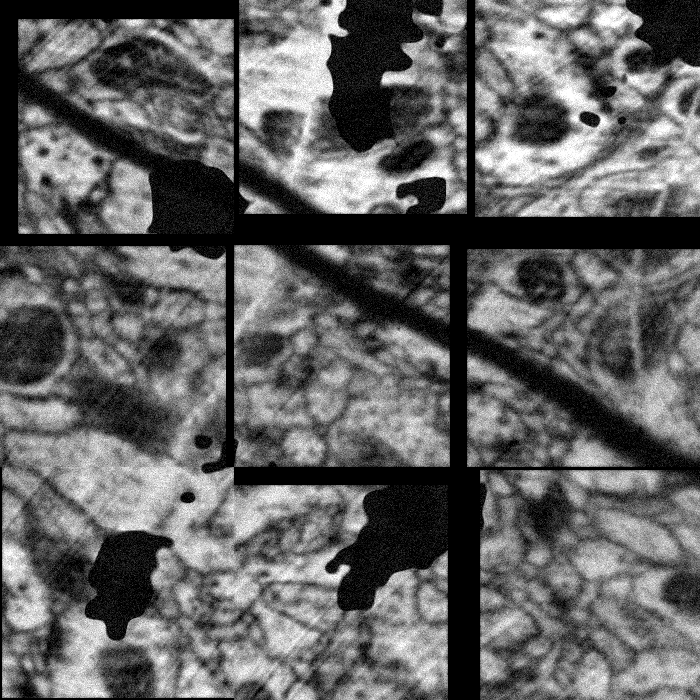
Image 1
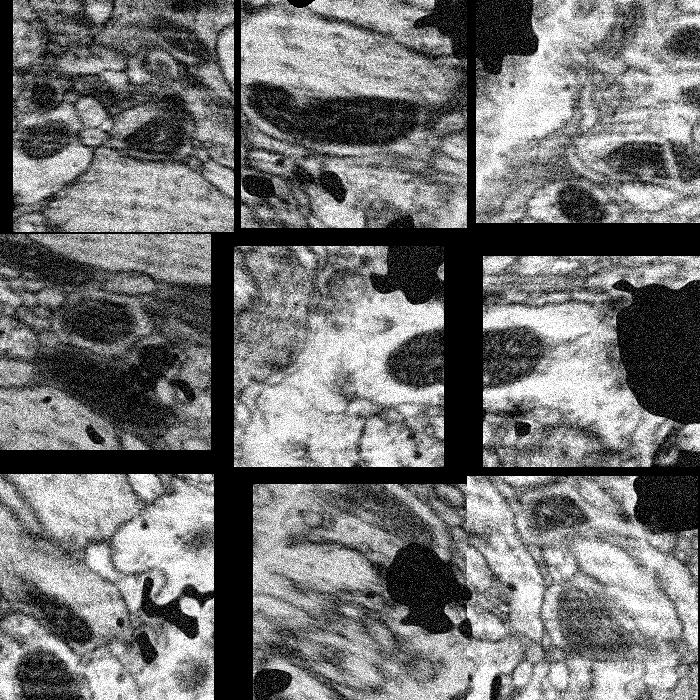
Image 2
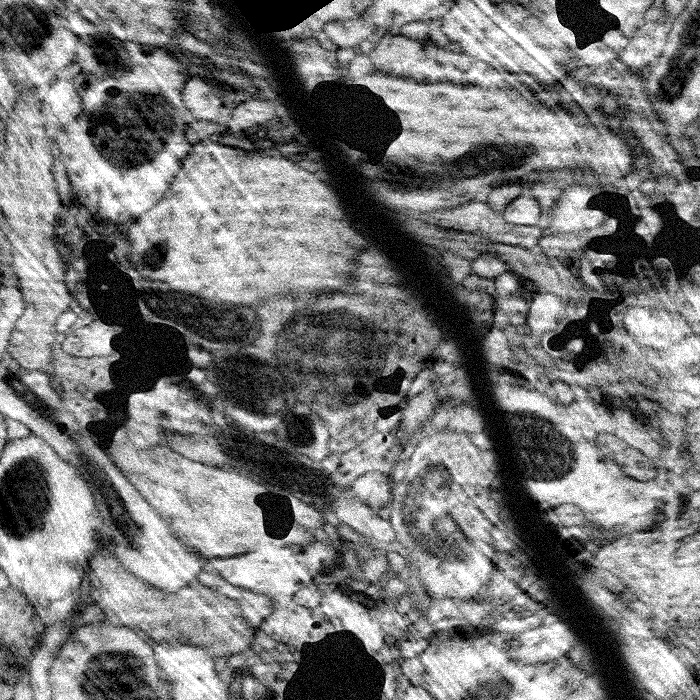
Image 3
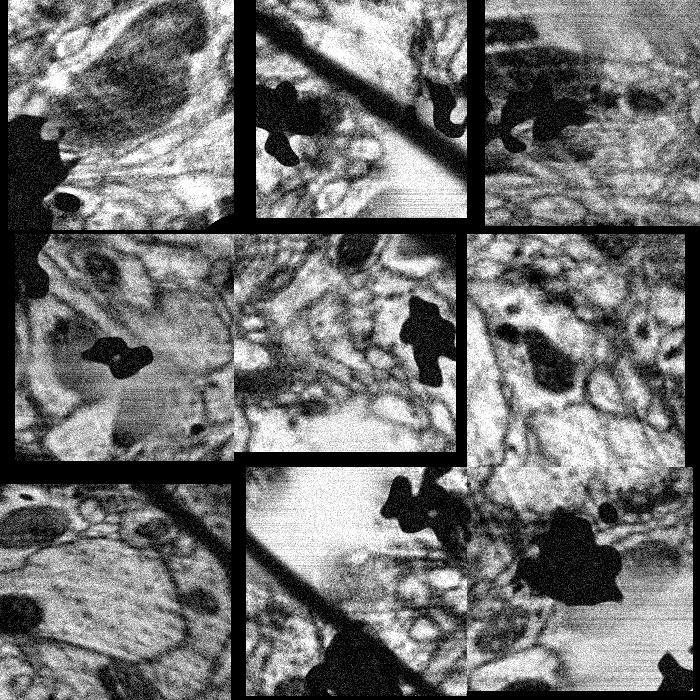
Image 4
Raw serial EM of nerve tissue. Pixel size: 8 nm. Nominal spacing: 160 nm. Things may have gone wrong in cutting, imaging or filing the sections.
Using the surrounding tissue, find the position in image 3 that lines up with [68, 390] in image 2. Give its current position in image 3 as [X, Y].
[226, 463]

